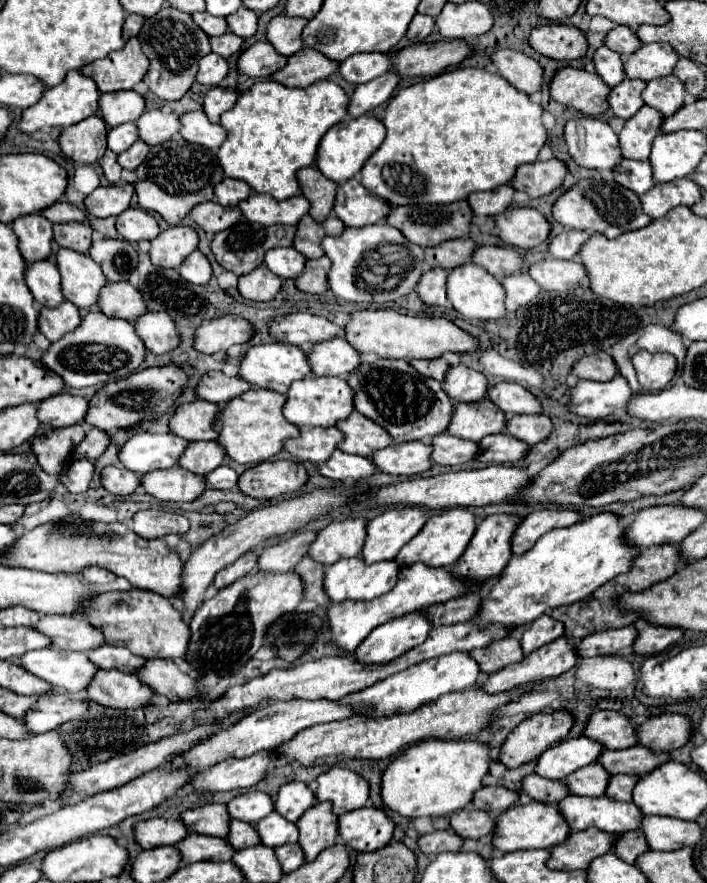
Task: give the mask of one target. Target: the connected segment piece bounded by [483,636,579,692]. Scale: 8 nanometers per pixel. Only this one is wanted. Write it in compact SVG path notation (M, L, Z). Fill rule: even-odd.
M567 636L553 640L531 652L517 664L509 664L493 672L483 684L485 692L505 692L529 682L543 682L547 678L557 678L577 664L575 642Z

